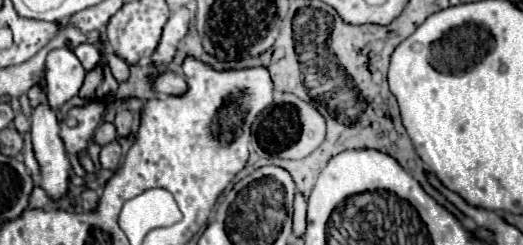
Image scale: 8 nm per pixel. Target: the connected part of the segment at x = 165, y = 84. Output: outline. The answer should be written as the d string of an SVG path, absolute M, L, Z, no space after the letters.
M162 72L152 80L152 90L156 94L182 94L186 92L186 82L174 72Z

